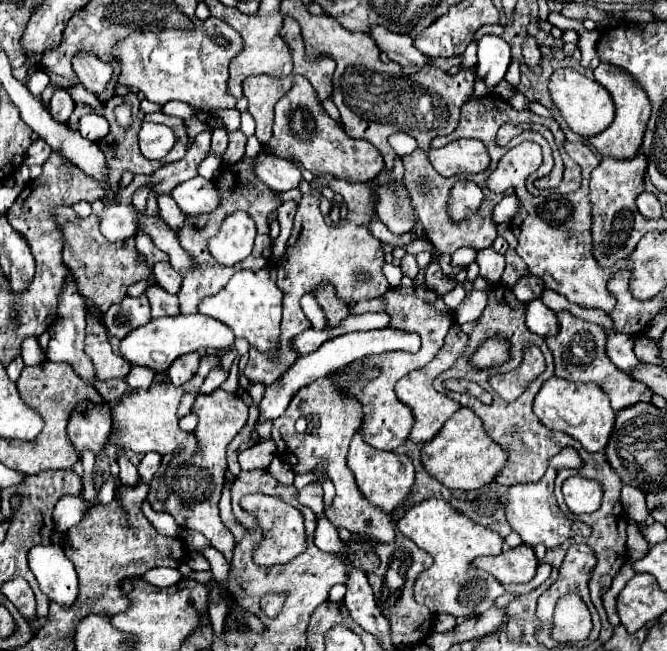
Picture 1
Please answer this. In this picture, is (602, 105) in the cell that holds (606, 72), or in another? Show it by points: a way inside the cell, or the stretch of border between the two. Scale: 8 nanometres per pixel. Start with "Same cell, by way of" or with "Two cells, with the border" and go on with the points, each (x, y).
Two cells, with the border (590, 138), (607, 129), (615, 117), (615, 103), (611, 98), (610, 92), (594, 79)

